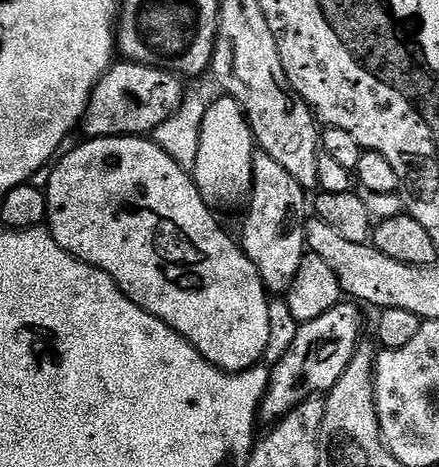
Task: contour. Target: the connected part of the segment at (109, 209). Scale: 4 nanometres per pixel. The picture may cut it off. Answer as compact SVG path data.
M100 136L87 139L86 144L74 148L66 157L63 155L49 169L50 181L44 184L46 194L46 219L48 231L54 236L54 241L65 252L71 252L78 260L90 264L99 272L108 274L116 282L119 290L136 306L143 308L148 314L160 318L176 334L185 338L199 354L212 366L221 372L247 372L249 368L263 363L262 355L270 344L270 300L271 297L262 284L256 266L246 256L241 243L234 240L218 225L218 220L210 205L204 202L200 190L194 185L193 175L187 169L181 168L175 160L164 151L153 139L141 136Z

